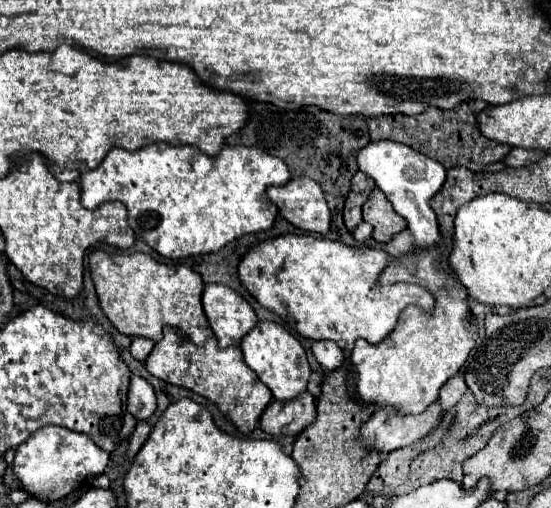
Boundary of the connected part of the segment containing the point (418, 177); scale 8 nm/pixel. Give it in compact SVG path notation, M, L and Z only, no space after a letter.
M383 140L383 142L371 142L363 150L359 150L357 164L359 164L359 170L371 176L375 184L383 190L387 200L393 204L395 212L409 222L407 228L415 238L417 250L427 250L427 248L443 244L443 236L439 234L439 228L437 228L437 218L427 218L427 216L433 216L429 198L433 198L441 190L447 178L447 170L441 162L435 162L433 158L425 158L423 154L399 142Z

